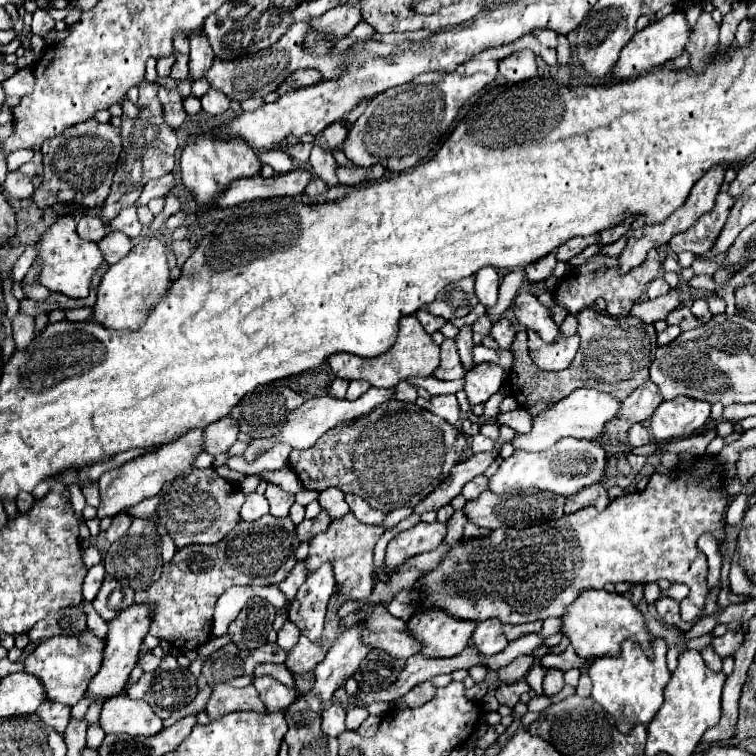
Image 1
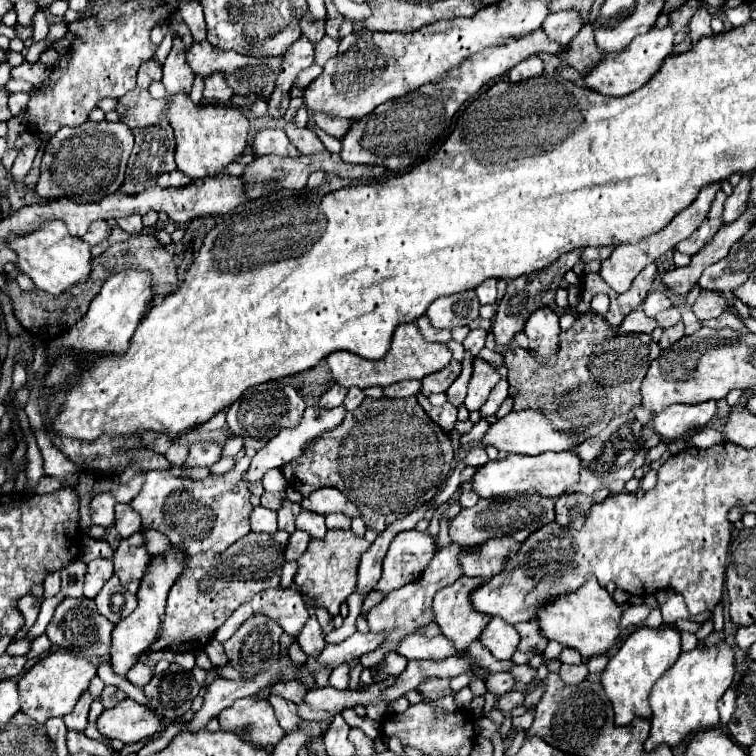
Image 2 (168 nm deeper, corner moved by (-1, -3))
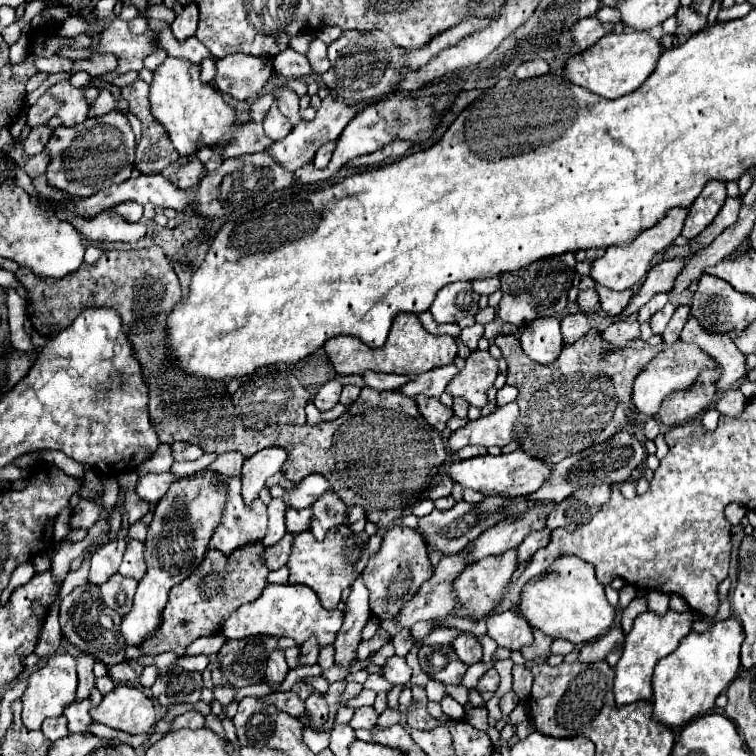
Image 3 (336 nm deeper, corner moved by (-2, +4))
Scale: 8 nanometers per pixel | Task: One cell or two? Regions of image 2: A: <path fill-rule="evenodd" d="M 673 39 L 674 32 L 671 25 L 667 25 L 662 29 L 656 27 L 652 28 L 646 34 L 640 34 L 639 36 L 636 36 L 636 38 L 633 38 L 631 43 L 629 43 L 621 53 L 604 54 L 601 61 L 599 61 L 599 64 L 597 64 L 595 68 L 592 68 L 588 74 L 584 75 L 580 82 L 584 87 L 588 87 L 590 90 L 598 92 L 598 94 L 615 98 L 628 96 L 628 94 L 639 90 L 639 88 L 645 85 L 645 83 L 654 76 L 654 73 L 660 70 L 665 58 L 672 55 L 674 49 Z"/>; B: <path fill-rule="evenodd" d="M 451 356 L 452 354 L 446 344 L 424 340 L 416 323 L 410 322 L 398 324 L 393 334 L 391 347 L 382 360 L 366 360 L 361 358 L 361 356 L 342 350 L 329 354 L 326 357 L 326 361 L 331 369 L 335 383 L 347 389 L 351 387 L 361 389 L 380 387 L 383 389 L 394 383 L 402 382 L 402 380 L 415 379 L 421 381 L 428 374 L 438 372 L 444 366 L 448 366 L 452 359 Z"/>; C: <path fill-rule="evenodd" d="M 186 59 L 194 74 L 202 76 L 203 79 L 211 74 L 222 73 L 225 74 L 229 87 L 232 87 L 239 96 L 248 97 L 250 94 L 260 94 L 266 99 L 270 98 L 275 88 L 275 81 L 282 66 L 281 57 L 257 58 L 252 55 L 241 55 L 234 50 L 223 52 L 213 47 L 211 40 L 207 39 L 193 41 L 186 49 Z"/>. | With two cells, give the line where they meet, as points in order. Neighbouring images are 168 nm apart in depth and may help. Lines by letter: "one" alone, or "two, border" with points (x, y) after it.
A: one
B: one
C: one

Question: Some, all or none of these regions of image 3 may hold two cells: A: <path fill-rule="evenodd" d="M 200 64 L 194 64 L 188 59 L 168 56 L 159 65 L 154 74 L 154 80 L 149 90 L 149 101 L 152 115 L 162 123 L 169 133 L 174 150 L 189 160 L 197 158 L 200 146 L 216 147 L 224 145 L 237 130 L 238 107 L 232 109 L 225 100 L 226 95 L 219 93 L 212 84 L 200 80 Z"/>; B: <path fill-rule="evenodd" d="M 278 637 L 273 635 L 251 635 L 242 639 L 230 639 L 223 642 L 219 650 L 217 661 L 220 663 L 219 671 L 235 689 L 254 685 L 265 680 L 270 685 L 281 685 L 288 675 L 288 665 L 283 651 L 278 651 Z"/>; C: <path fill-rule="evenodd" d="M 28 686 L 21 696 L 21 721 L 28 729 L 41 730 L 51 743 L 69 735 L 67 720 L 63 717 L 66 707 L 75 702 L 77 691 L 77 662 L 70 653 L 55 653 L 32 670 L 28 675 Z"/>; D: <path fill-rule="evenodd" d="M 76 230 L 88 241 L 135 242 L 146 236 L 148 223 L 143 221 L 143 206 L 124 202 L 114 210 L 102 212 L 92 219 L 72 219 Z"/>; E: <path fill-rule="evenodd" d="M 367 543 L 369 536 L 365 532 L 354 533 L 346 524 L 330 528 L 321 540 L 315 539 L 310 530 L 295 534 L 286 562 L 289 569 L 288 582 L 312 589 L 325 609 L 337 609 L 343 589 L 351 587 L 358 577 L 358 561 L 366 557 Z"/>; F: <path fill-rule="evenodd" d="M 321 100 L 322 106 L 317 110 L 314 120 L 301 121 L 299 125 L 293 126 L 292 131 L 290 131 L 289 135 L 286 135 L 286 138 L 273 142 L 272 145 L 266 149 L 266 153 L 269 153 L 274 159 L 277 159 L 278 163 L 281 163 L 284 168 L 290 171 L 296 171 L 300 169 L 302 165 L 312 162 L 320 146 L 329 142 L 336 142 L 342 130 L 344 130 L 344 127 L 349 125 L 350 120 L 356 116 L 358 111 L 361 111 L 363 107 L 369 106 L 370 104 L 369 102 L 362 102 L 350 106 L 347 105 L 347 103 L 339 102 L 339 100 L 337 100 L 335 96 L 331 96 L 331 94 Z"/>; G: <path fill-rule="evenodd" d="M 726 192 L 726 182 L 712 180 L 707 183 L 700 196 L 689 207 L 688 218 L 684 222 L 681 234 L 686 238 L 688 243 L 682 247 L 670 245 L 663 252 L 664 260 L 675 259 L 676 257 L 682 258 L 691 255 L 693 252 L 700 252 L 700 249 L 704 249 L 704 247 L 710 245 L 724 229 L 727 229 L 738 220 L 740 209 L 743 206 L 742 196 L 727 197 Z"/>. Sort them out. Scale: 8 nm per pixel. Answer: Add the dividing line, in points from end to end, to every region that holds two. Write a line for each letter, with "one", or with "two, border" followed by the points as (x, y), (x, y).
A: one
B: two, border (277, 650), (266, 660), (265, 679)
C: two, border (62, 716), (46, 718), (41, 723), (41, 729)
D: two, border (113, 211), (129, 222), (142, 220)
E: one
F: one
G: two, border (727, 197), (712, 222), (696, 237), (688, 241)

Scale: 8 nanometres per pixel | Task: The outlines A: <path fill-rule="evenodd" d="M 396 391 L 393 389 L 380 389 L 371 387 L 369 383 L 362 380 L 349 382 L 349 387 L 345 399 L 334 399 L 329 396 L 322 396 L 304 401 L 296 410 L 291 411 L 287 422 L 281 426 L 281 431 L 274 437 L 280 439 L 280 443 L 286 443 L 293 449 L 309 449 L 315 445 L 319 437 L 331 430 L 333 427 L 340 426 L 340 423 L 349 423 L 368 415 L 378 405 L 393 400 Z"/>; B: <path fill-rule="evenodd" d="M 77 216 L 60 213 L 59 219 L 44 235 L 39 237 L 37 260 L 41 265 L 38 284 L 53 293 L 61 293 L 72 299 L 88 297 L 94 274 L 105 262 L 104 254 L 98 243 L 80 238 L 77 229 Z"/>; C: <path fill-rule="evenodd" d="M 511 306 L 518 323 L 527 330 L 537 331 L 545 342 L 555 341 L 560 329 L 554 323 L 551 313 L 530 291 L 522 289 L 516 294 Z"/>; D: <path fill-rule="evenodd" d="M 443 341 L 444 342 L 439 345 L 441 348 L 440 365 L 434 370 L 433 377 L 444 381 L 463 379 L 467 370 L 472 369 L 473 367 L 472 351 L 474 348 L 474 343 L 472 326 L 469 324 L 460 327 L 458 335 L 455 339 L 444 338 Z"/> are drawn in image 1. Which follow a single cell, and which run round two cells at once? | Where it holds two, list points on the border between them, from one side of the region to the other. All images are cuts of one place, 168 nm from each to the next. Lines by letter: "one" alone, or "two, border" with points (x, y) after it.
A: two, border (370, 388), (357, 398), (351, 400), (345, 398)
B: one
C: one
D: two, border (455, 339), (454, 342), (458, 356), (461, 363), (467, 369)

